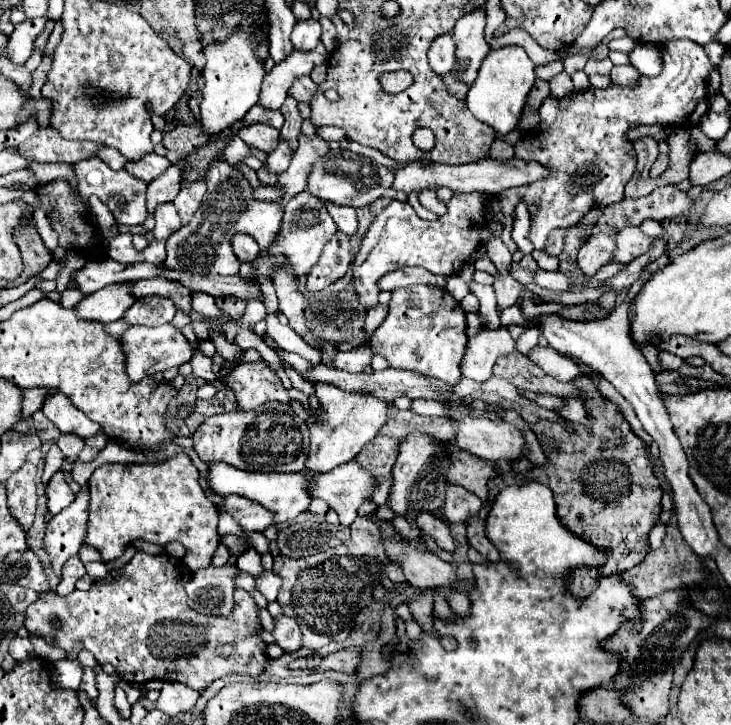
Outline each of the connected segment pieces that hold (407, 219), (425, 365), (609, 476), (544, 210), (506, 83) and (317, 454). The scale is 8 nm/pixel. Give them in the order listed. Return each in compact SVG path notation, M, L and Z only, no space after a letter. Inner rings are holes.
M456 193L448 203L448 213L438 221L422 221L410 203L390 201L390 205L374 219L354 257L354 293L364 309L378 305L378 279L402 267L424 267L436 275L456 275L466 259L480 245L480 229L484 221L484 201L480 193Z
M428 285L394 289L388 317L376 333L372 333L368 343L372 351L382 355L394 369L416 371L448 385L456 385L460 381L460 359L468 343L466 315L446 289Z
M586 375L576 377L574 387L582 391L582 397L586 401L586 413L590 419L590 425L566 425L566 423L552 423L552 421L540 421L532 427L536 437L542 443L542 449L558 447L558 451L548 453L548 463L540 467L540 481L546 483L554 491L554 499L558 505L558 517L566 523L566 527L580 535L582 539L588 539L590 543L596 543L596 547L612 549L608 561L604 567L600 567L600 575L612 575L622 573L626 569L632 569L638 565L644 555L650 551L648 545L648 533L660 519L660 499L662 489L660 483L652 471L652 461L648 457L646 443L636 437L628 425L628 421L622 417L620 409L600 395L594 381Z
M674 39L674 41L668 41L662 45L660 55L662 55L662 71L656 77L640 75L640 79L634 85L610 83L606 89L596 89L590 85L586 91L572 91L570 95L566 95L562 99L546 97L538 111L540 123L532 131L526 131L520 137L520 141L514 145L516 159L536 161L550 171L550 175L544 179L538 179L538 181L522 185L522 187L512 187L512 189L506 189L506 191L500 191L494 195L500 203L502 215L510 215L510 217L514 217L516 205L520 201L524 201L526 205L536 205L536 213L530 217L532 219L530 241L532 241L534 249L544 249L546 237L552 229L572 227L592 207L604 207L604 205L624 199L624 187L630 181L632 173L636 171L634 147L626 137L626 131L630 127L664 125L664 127L692 129L706 115L706 111L700 111L700 109L704 105L708 105L706 85L708 85L708 71L712 69L712 63L706 57L702 45L692 43L690 39Z
M502 47L496 51L492 49L482 61L478 77L466 95L466 105L476 119L490 125L496 133L506 135L518 125L520 113L524 109L526 97L534 81L536 81L534 63L530 61L522 47Z
M316 385L316 397L320 401L320 415L310 415L306 419L306 425L310 429L310 449L306 459L306 471L312 473L328 473L334 467L352 461L362 447L380 433L388 403L380 399L372 399L368 395L356 395L356 393L344 393L338 387L332 385Z

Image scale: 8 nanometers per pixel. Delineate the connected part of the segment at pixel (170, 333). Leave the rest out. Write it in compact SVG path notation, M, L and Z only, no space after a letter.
M160 325L160 327L130 327L120 337L122 353L126 355L126 375L130 383L138 383L144 377L150 377L154 373L162 373L170 367L180 367L182 363L188 363L192 357L192 347L174 325Z

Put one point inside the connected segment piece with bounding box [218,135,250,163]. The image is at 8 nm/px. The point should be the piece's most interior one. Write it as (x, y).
(236, 150)

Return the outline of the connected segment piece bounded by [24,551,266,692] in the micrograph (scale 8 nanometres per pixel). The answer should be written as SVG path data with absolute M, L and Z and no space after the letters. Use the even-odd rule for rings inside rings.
M138 551L128 565L110 571L104 579L92 583L90 591L72 591L66 597L60 597L56 593L40 595L26 609L24 625L30 633L44 635L48 643L52 643L54 637L54 645L60 645L66 651L72 651L72 645L76 641L82 641L84 647L94 653L100 665L104 663L114 665L124 681L136 685L160 679L160 681L178 681L202 692L212 681L232 673L260 675L262 665L266 663L264 655L266 643L256 635L260 621L256 617L256 604L250 593L242 589L235 590L235 606L228 617L200 615L190 607L186 607L184 583L190 579L190 575L192 571L188 571L182 559L170 555L146 555ZM52 621L60 621L60 627L56 629Z

